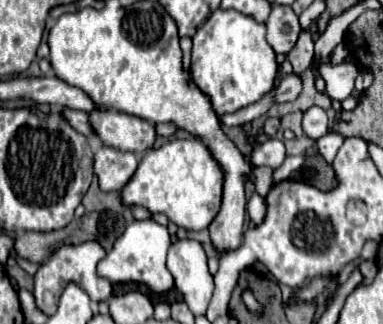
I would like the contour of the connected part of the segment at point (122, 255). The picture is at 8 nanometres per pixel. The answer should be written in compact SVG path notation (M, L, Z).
M132 221L122 237L116 239L112 251L98 263L98 275L112 283L146 283L154 293L166 293L174 287L174 279L166 267L166 253L172 245L168 229L156 221Z

